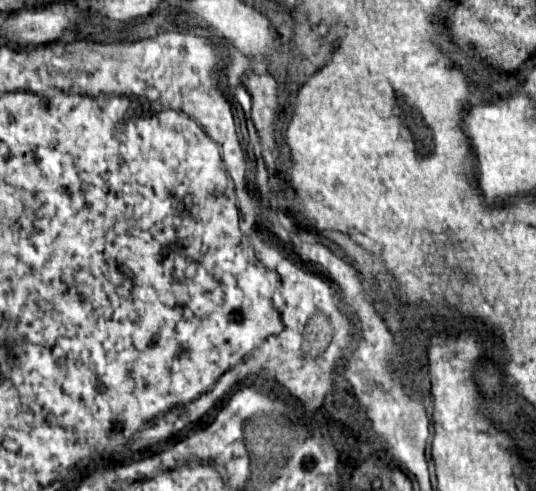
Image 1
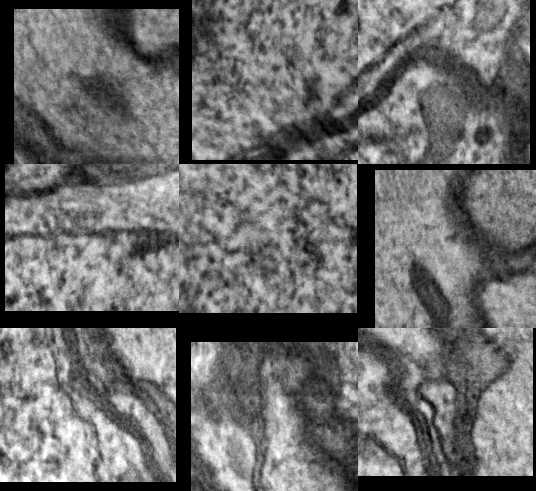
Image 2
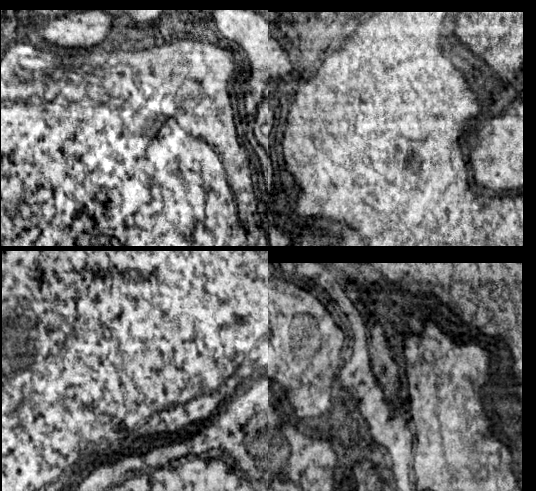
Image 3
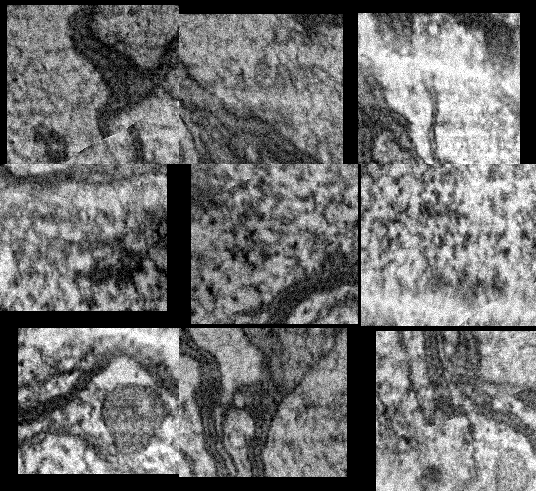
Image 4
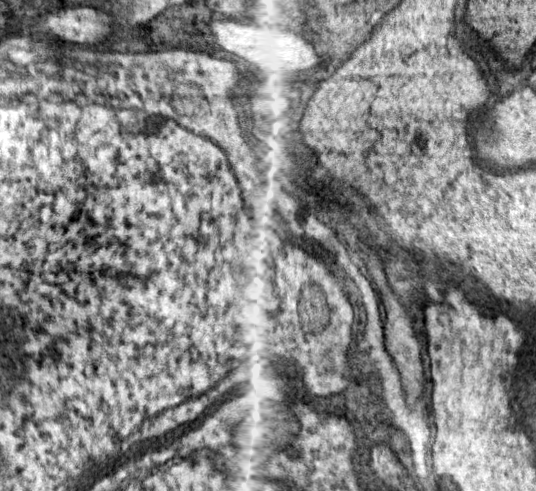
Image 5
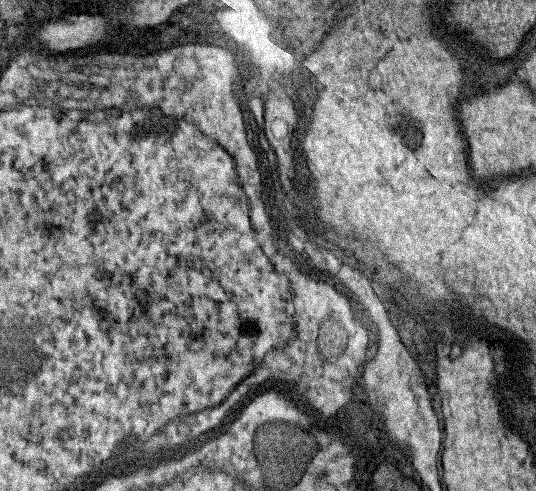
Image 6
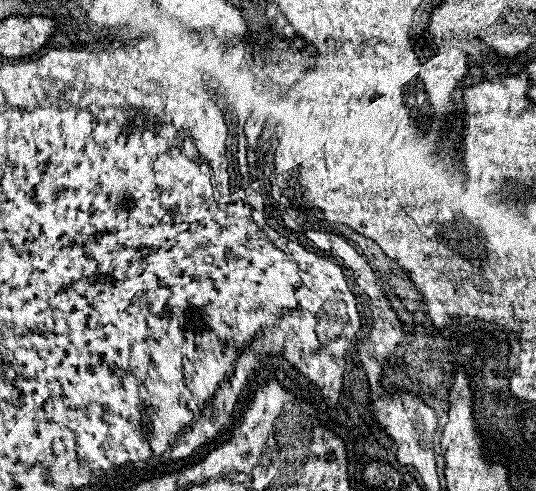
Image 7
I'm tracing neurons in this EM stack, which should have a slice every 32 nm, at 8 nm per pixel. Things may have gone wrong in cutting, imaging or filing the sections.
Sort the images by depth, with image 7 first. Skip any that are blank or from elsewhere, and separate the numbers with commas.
7, 2, 1, 6, 4, 3, 5

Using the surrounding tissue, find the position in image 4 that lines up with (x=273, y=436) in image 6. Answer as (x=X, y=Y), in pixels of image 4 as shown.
(x=121, y=402)

